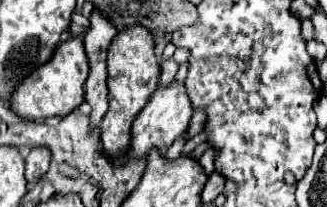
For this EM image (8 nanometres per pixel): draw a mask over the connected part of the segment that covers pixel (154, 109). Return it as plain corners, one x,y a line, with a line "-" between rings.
172,82
166,88
158,86
158,90
152,94
150,102
144,106
144,110
132,122
130,150
132,150
134,158
144,158
152,148
156,148
158,152
164,154
172,146
172,142
188,128
190,116
192,116
192,106
190,106
190,100
188,100
182,84

